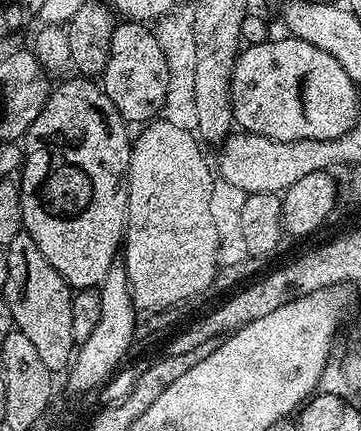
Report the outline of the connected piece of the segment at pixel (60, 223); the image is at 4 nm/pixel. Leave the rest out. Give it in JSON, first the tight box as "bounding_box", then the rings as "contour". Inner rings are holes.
{"bounding_box":[17,78,132,290],"contour":[[[74,78],[75,80],[64,79],[64,84],[56,83],[51,92],[47,95],[45,106],[37,118],[33,118],[33,126],[29,126],[27,133],[21,141],[21,171],[17,176],[19,193],[21,194],[21,214],[23,215],[23,231],[30,234],[33,242],[37,242],[37,250],[49,258],[49,266],[61,274],[61,278],[72,290],[85,288],[98,289],[103,283],[105,274],[109,272],[109,266],[116,263],[117,255],[120,253],[121,245],[125,239],[127,226],[127,171],[131,169],[131,145],[132,137],[127,137],[129,125],[121,118],[117,106],[109,102],[109,98],[102,90],[102,87],[91,78]]]}

